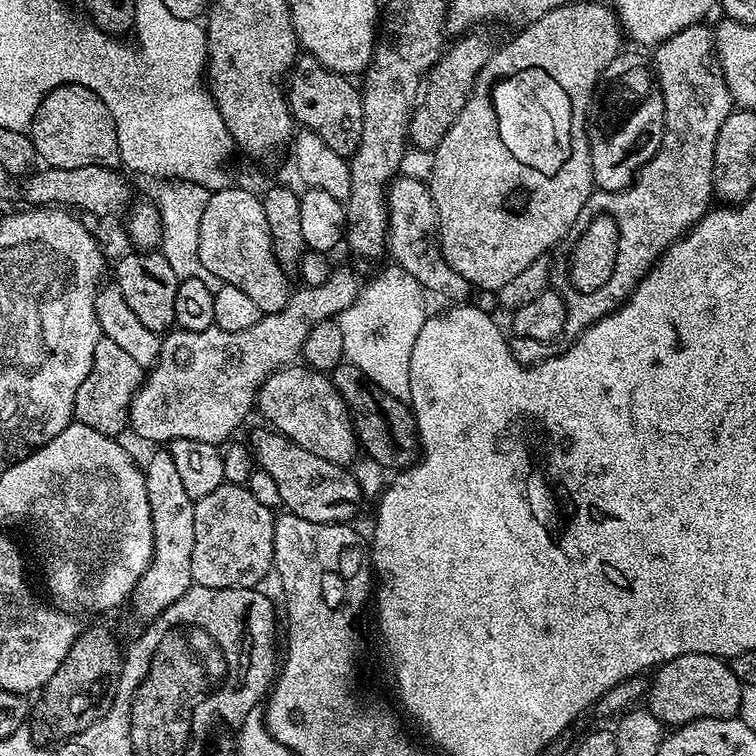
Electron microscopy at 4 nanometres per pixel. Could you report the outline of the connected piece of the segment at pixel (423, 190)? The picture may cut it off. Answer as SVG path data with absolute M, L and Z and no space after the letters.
M397 175L388 185L388 247L387 255L393 256L395 267L406 270L406 274L414 274L424 288L425 293L441 296L448 302L464 302L469 299L470 285L458 270L454 270L446 262L440 249L440 223L438 210L432 197L432 189L416 176Z

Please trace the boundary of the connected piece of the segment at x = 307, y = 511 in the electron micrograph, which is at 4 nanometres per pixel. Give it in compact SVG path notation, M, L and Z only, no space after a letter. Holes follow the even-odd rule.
M267 427L260 428L252 436L250 451L255 463L272 479L280 500L287 511L298 518L306 518L319 524L338 524L351 521L360 504L362 489L355 475L347 467L318 458L310 450L302 450L290 438ZM265 428L265 429L264 429ZM268 431L268 432L267 432Z

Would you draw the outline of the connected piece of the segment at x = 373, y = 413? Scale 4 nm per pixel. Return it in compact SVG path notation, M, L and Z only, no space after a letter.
M339 364L330 373L330 379L352 413L352 426L356 429L356 439L363 455L385 470L411 468L421 453L420 435L411 407L405 401L394 398L394 394L386 394L386 390L366 378L366 374L353 364Z

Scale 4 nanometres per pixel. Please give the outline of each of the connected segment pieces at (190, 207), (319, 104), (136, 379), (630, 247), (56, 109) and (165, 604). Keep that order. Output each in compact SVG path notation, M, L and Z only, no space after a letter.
M174 180L163 185L158 207L161 216L161 242L159 251L164 253L166 262L174 269L174 274L181 280L197 279L207 286L212 293L220 289L221 280L206 266L202 266L202 258L198 254L198 230L202 226L202 210L206 210L209 191L201 184L189 180Z
M307 54L297 59L286 77L288 108L292 112L293 121L300 123L301 120L304 123L301 125L317 132L330 150L341 154L356 151L364 129L362 92L352 83L349 77L341 76L339 72L322 66L322 62Z
M101 335L100 341L94 346L94 360L90 366L90 374L78 386L78 394L74 398L72 414L77 424L90 426L90 430L98 430L102 434L116 438L120 431L126 428L130 420L130 409L136 399L136 392L145 383L145 369L134 362L132 358L117 343Z
M704 22L691 24L655 49L654 75L664 99L664 137L654 158L644 164L632 183L624 189L628 196L623 192L612 192L612 200L608 200L608 208L616 208L612 220L615 221L620 235L618 258L614 274L610 274L602 294L584 294L579 297L580 316L584 322L595 322L615 312L651 272L664 252L681 236L688 235L693 226L713 207L714 142L718 142L718 130L722 130L722 122L726 122L726 118L734 110L734 105L714 51L713 29L708 29L706 25Z
M81 84L55 87L39 103L28 133L34 142L37 159L47 167L77 169L94 164L117 169L121 165L113 114L92 90Z
M156 450L149 458L148 465L143 465L142 471L152 519L152 557L132 591L130 605L144 622L151 622L174 602L178 602L178 598L182 598L182 594L186 594L186 590L193 585L190 562L194 554L196 505L192 496L186 494L186 486L182 486L182 477L174 466L171 451Z

